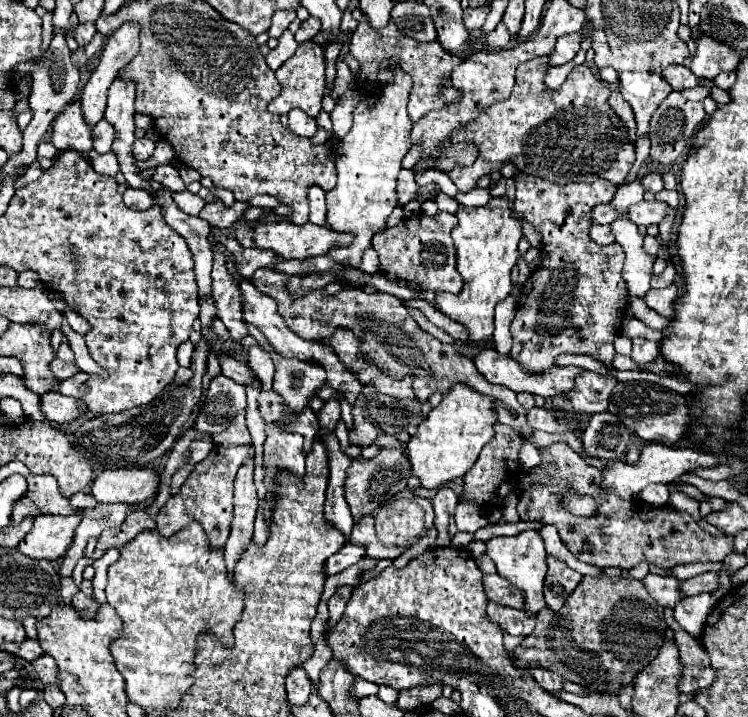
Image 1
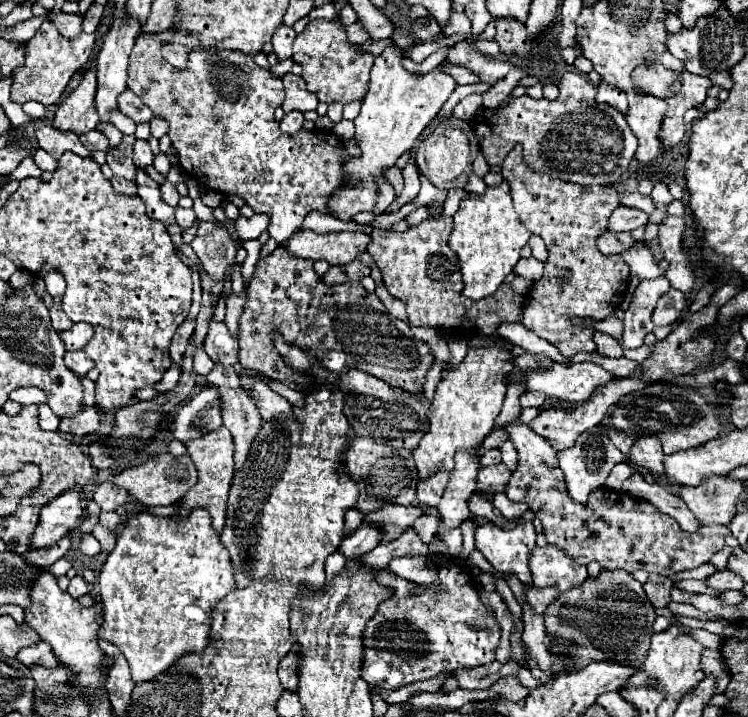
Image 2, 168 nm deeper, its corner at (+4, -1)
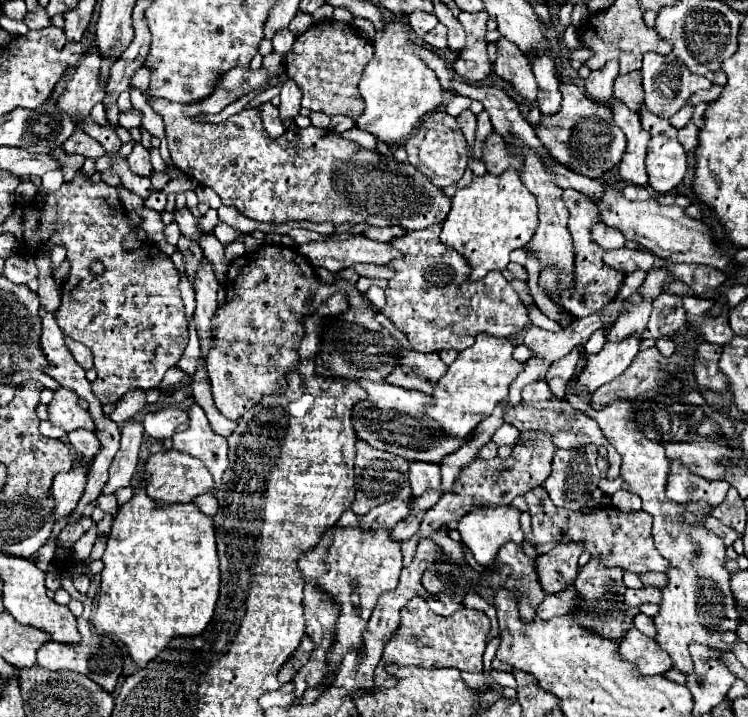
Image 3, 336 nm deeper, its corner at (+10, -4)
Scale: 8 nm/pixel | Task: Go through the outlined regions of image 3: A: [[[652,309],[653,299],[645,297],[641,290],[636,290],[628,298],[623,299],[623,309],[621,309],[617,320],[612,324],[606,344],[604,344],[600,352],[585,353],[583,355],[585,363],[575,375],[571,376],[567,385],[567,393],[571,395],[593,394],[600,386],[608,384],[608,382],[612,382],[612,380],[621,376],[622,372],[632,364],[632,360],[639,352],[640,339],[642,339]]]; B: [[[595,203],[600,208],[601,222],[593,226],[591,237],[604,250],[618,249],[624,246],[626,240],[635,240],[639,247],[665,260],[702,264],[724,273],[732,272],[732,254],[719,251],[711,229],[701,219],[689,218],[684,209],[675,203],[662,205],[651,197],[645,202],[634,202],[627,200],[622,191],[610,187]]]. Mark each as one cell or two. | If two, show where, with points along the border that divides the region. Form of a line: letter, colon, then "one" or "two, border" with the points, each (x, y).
A: two, border (641, 336), (631, 334), (620, 341), (607, 341)
B: two, border (601, 221), (617, 227), (627, 239)

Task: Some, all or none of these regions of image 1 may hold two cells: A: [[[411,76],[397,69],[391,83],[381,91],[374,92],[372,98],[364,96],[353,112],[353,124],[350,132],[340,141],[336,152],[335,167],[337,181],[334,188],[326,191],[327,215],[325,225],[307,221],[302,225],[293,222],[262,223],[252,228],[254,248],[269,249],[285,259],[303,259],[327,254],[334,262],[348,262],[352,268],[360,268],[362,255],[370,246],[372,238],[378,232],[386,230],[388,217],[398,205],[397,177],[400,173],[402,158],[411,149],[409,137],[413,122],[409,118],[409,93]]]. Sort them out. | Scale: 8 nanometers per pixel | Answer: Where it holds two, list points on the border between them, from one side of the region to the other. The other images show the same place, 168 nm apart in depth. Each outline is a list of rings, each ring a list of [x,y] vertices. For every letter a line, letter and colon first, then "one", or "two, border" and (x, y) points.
A: two, border (324, 225), (351, 237), (348, 243), (335, 244), (327, 253)

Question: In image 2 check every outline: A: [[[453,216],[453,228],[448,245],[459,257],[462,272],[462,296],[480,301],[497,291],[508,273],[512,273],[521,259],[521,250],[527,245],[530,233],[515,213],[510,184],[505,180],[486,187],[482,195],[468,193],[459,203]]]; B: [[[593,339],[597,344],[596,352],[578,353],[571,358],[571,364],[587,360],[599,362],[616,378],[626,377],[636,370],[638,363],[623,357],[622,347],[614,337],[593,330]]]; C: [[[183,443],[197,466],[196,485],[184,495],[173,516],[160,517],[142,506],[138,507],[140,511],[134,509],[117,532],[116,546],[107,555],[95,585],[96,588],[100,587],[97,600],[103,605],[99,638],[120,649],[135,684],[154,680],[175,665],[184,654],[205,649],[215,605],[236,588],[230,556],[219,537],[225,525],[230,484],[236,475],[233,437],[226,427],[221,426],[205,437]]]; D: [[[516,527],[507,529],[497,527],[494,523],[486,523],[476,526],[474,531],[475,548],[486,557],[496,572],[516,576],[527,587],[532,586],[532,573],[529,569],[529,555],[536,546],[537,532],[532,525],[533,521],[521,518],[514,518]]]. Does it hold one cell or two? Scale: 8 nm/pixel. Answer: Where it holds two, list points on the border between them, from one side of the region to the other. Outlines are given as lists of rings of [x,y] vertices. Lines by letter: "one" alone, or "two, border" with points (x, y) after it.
A: one
B: two, border (596, 352), (604, 356), (622, 357)
C: two, border (172, 517), (185, 517), (196, 507), (204, 508), (210, 515), (211, 524), (219, 533)
D: one

